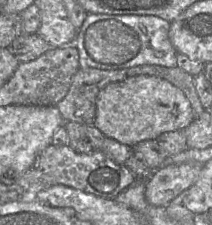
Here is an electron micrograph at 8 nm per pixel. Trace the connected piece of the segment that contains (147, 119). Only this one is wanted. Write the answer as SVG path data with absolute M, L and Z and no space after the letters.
M138 75L111 83L99 92L94 126L106 137L133 147L162 133L183 130L194 119L191 104L179 88L160 77Z

